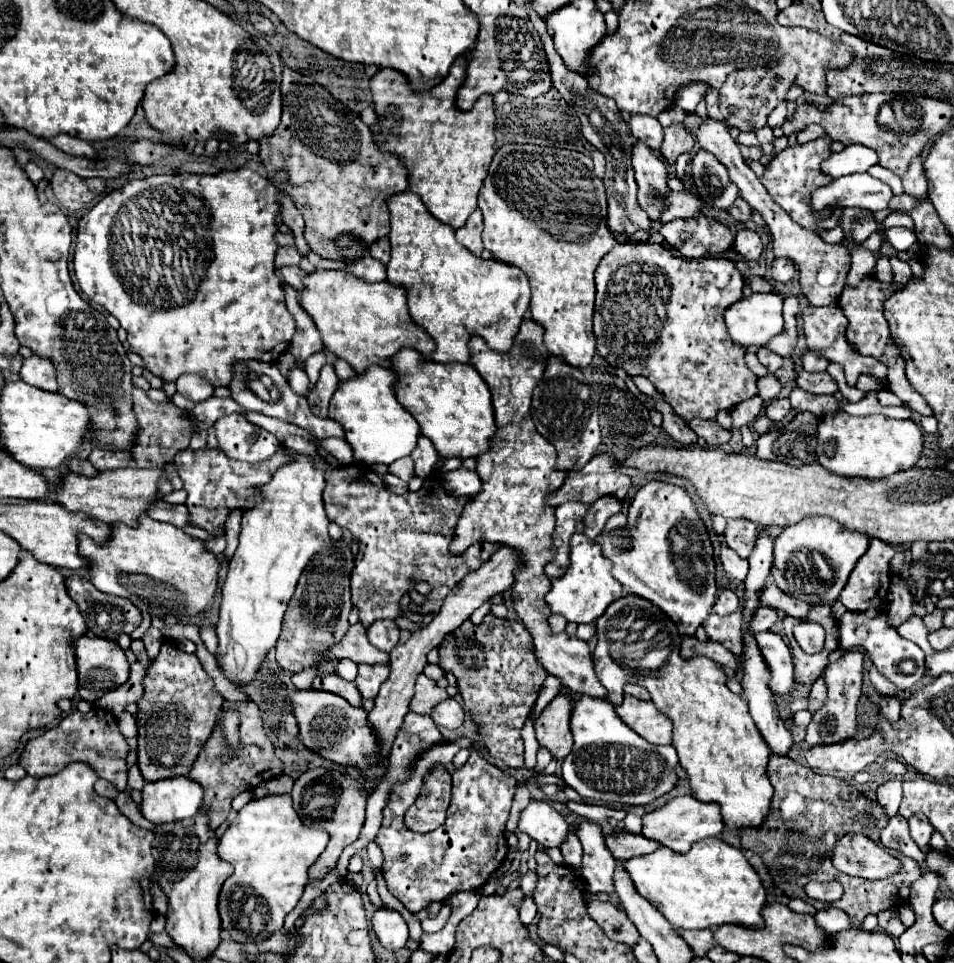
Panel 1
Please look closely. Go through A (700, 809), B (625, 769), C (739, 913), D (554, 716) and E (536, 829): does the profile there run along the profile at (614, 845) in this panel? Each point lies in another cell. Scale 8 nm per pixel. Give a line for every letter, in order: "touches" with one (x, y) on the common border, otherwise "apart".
A: touches (651, 839)
B: apart
C: touches (643, 854)
D: apart
E: apart

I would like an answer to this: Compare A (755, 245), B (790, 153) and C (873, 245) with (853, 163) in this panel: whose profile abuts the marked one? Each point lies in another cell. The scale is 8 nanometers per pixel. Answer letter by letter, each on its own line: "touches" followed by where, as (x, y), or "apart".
A: apart
B: touches (823, 165)
C: apart

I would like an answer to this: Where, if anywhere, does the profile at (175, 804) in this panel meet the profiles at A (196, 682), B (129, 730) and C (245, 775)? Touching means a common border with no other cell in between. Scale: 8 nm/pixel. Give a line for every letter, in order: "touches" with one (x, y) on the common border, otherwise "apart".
A: touches (167, 778)
B: apart
C: touches (201, 785)

